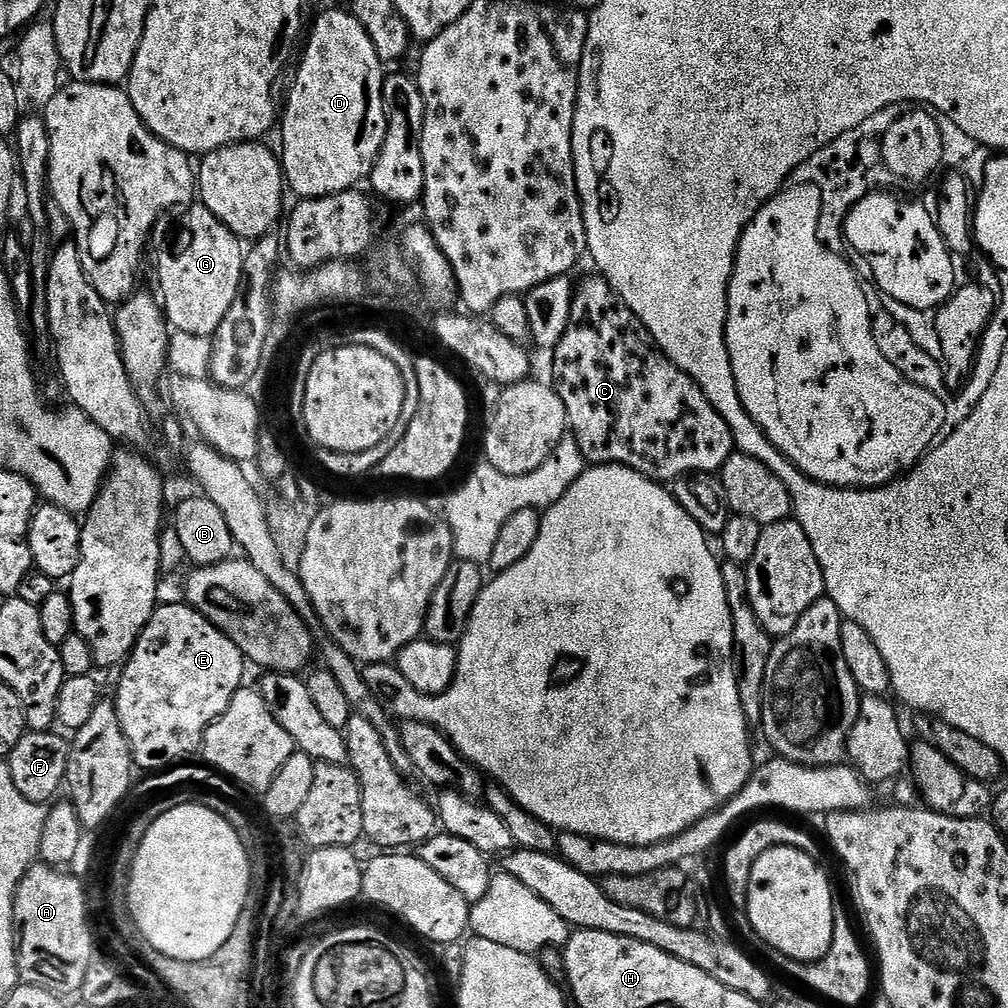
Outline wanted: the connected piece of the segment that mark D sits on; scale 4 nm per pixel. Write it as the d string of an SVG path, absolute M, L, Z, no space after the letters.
M332 8L324 12L312 24L312 33L308 36L308 45L304 48L304 57L300 60L300 69L296 72L296 81L288 92L288 101L282 104L282 119L278 124L280 132L280 144L284 147L284 153L279 153L278 159L284 169L284 178L289 189L297 192L297 197L305 200L317 200L320 196L333 196L339 192L351 192L357 186L369 179L376 165L377 158L386 138L388 129L388 109L384 106L384 77L386 75L385 65L381 64L378 54L374 50L374 42L370 42L370 34L362 30L362 22L352 16L351 11L340 8Z

